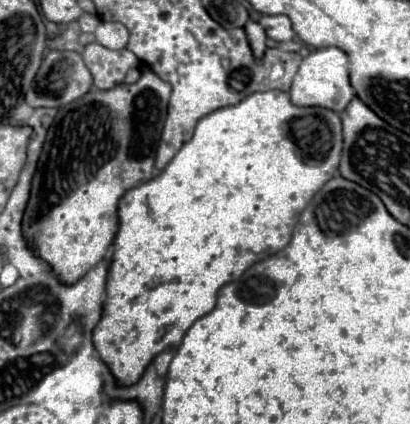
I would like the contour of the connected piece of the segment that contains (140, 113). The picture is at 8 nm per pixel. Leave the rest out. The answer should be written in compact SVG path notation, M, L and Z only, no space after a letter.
M143 69L141 79L137 83L133 83L133 85L125 85L123 83L121 87L115 87L113 91L97 91L97 89L91 89L81 99L77 99L77 101L61 107L59 113L55 115L55 121L49 127L49 133L47 133L47 139L45 139L45 145L43 145L43 151L41 151L41 157L39 157L39 165L37 165L37 171L35 171L35 177L33 177L33 183L31 183L31 197L29 197L29 203L27 203L27 209L25 209L21 227L23 227L23 237L25 237L27 245L29 245L29 249L33 251L33 255L39 257L39 259L43 259L49 265L53 277L59 283L63 283L63 285L77 283L89 269L93 269L105 257L109 245L113 243L115 231L117 231L117 201L123 197L125 191L137 187L143 181L149 181L153 177L155 151L157 151L157 145L159 145L159 139L161 139L161 131L163 131L165 115L167 115L169 95L171 95L169 83L165 83L163 79L159 79L151 69Z

